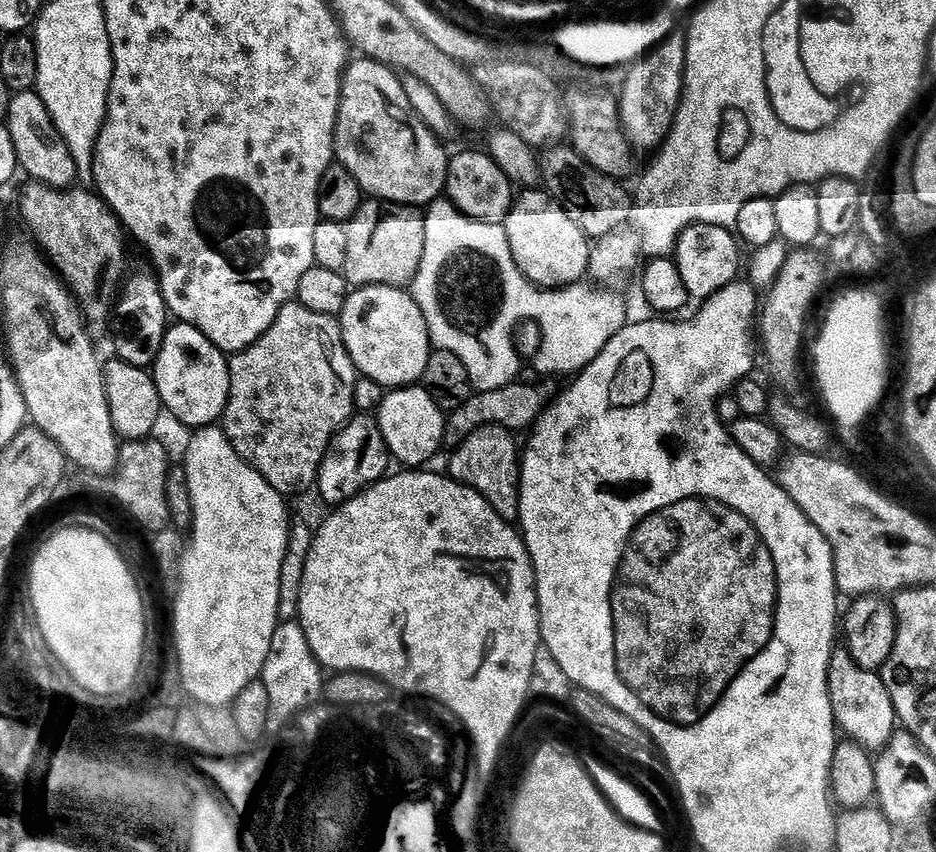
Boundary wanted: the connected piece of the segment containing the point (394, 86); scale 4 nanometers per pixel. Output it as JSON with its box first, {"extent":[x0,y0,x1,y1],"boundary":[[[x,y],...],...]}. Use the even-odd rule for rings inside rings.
{"extent":[336,58,422,206],"boundary":[[[360,58],[360,61],[349,63],[344,73],[344,85],[340,91],[340,123],[336,130],[336,160],[339,161],[343,167],[347,168],[361,186],[361,189],[365,193],[368,192],[372,196],[377,196],[377,201],[387,202],[388,204],[398,204],[401,206],[412,206],[412,198],[410,198],[410,192],[416,188],[418,180],[420,180],[420,158],[422,158],[422,144],[418,142],[418,121],[420,116],[411,108],[411,104],[406,94],[403,92],[403,88],[400,85],[399,79],[390,77],[390,69],[386,64],[378,64],[375,60],[367,58]]]}

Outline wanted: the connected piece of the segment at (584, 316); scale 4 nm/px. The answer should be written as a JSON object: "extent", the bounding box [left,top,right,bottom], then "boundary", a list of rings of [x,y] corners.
{"extent":[411,198,629,392],"boundary":[[[448,198],[433,201],[425,213],[426,249],[411,293],[426,319],[427,330],[435,347],[458,357],[468,369],[469,381],[476,392],[489,392],[513,383],[520,372],[520,356],[512,341],[512,331],[523,320],[533,320],[540,327],[540,349],[536,352],[536,368],[540,372],[572,372],[579,374],[594,359],[592,336],[601,345],[608,344],[615,332],[629,323],[628,308],[620,296],[603,296],[596,286],[587,288],[581,282],[567,288],[545,290],[520,273],[514,262],[510,242],[501,223],[473,220],[459,212]]]}

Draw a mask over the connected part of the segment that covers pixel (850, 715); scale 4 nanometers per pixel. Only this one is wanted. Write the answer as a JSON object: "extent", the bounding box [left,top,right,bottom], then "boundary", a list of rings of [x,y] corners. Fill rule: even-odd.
{"extent":[828,647,898,754],"boundary":[[[847,647],[832,649],[832,661],[828,671],[828,693],[832,699],[832,709],[836,727],[844,732],[861,749],[876,754],[888,747],[898,728],[896,707],[884,685],[883,675],[858,666]]]}

